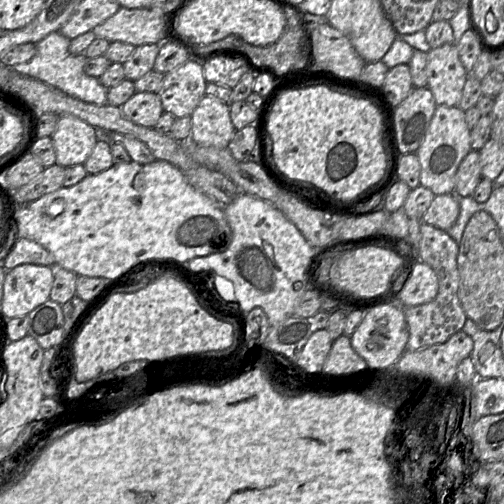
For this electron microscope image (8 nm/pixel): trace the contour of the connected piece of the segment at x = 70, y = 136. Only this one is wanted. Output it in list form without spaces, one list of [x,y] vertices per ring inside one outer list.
[[[63,114],[59,115],[51,138],[56,164],[70,167],[85,163],[100,139],[100,132],[74,115]]]

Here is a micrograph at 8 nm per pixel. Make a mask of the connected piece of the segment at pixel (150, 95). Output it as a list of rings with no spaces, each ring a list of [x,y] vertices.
[[[136,92],[121,111],[127,119],[146,128],[154,128],[164,112],[159,95],[153,92]]]

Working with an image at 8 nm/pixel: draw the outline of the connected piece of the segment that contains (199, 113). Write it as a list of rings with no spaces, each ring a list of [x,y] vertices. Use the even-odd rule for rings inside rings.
[[[205,95],[191,114],[191,140],[197,145],[227,148],[236,129],[234,128],[229,112],[229,104],[212,96]]]

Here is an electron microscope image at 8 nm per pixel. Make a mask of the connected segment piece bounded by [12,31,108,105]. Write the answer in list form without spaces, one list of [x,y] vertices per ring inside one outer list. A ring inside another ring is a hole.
[[[52,32],[36,43],[34,56],[27,62],[17,64],[12,68],[18,73],[53,86],[65,94],[86,103],[107,104],[107,90],[99,81],[84,72],[87,58],[84,54],[73,55],[69,51],[70,39],[58,32]]]

